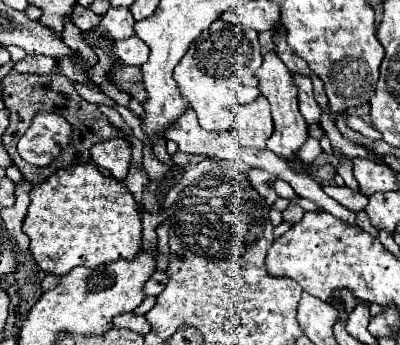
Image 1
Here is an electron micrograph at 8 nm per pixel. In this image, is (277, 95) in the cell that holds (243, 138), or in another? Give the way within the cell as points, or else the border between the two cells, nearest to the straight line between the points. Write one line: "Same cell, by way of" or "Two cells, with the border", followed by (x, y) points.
Two cells, with the border (261, 93), (267, 98), (267, 101), (269, 102), (271, 108), (271, 117), (274, 121), (274, 133), (270, 136), (270, 138), (268, 138), (267, 147)

